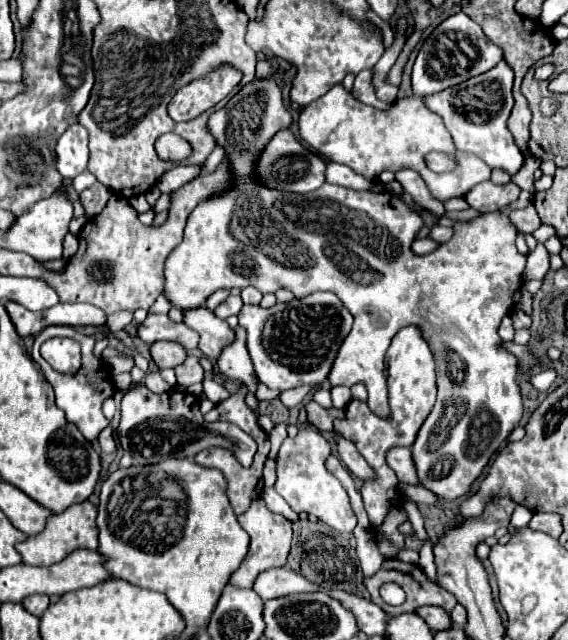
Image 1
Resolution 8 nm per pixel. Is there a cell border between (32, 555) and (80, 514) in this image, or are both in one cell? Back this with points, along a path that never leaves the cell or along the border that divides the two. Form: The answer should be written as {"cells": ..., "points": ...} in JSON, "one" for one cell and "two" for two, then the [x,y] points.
{"cells":"one","points":[[45,540]]}

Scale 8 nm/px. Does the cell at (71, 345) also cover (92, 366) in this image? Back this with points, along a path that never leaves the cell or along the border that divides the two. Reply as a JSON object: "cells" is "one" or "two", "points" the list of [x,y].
{"cells":"two","points":[[58,371],[72,373],[76,372],[80,367],[82,363],[80,343],[75,341],[75,339],[62,337],[53,337],[47,339],[44,343]]}

